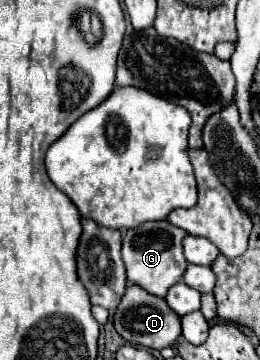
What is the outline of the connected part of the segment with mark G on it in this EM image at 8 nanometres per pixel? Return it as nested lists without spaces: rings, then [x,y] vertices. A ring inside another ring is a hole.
[[[168,219],[152,221],[136,229],[128,229],[122,239],[122,259],[126,265],[128,281],[134,285],[140,285],[142,289],[146,289],[156,297],[166,297],[168,289],[182,279],[188,267],[188,261],[182,253],[184,237],[186,237],[186,231],[174,227]]]

